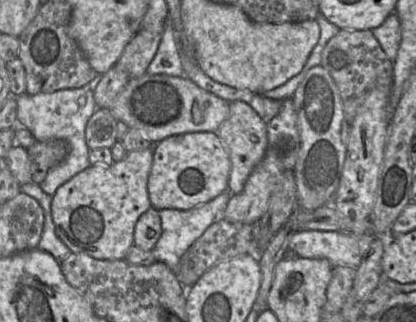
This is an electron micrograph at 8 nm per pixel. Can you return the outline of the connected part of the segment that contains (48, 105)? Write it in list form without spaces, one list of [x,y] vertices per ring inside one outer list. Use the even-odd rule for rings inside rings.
[[[98,74],[80,88],[62,89],[36,95],[29,95],[25,92],[16,97],[17,124],[19,126],[26,127],[37,141],[64,139],[69,144],[69,153],[66,159],[51,168],[44,181],[39,185],[45,193],[51,196],[55,194],[59,186],[91,165],[89,161],[90,148],[85,139],[85,128],[97,108],[94,92],[101,77],[102,75]]]

